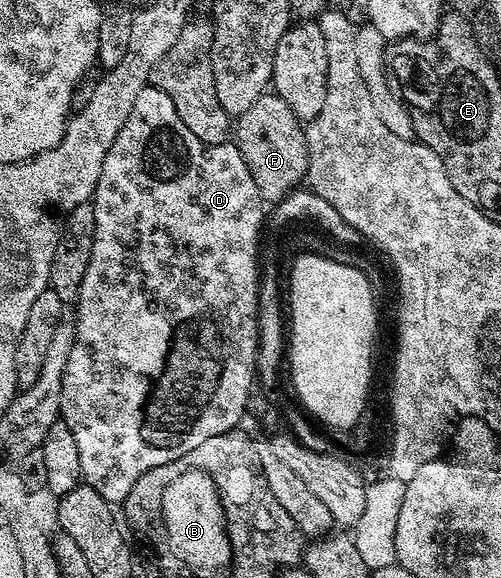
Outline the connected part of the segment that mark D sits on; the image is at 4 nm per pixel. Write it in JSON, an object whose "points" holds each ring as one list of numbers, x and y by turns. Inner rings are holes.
{"points":[[149,85,149,86,146,86,146,87,144,87,144,88,143,88,143,89,142,89,142,93,138,93,138,97,137,97,137,99,135,99,135,101,134,101,134,109,130,109,130,117,126,117,126,125,122,125,122,129,121,129,121,130,120,130,120,132,118,132,118,137,114,137,114,145,110,145,110,153,106,153,106,161,102,161,102,174,101,174,101,175,100,175,100,176,99,176,99,177,98,177,98,185,97,185,97,186,96,186,96,188,95,188,95,189,94,189,94,193,93,193,93,194,92,194,92,198,91,198,91,200,90,200,90,202,91,202,91,204,92,204,92,208,93,208,93,209,94,209,94,245,93,245,93,246,92,246,92,248,91,248,91,249,90,249,90,265,86,265,86,277,82,277,82,285,81,285,81,286,80,286,80,292,79,292,79,293,78,293,78,297,77,297,77,298,76,298,76,299,75,299,75,301,74,301,74,308,75,308,75,307,76,307,76,315,75,315,75,314,74,314,74,322,75,322,75,325,76,325,76,340,75,340,75,341,74,341,74,343,73,343,73,345,72,345,72,348,71,348,71,349,70,349,70,355,69,355,69,356,68,356,68,357,66,357,66,371,65,371,65,372,64,372,64,373,62,373,62,401,61,401,61,402,60,402,60,419,61,419,61,420,62,420,62,422,64,422,64,424,66,424,66,425,67,425,67,427,68,427,68,428,69,428,69,429,70,429,70,433,74,433,74,442,76,442,76,443,77,443,77,444,78,444,78,458,79,458,79,461,80,461,80,464,82,464,82,480,83,480,83,482,84,482,84,483,85,483,85,484,88,484,88,485,89,485,89,486,91,486,91,487,93,487,93,489,95,489,95,490,96,490,96,491,97,491,97,492,98,492,98,493,100,493,100,494,101,494,101,495,102,495,102,497,103,497,103,498,104,498,104,499,105,499,105,501,107,501,107,502,108,502,108,503,110,503,110,504,111,504,111,505,120,505,120,504,123,504,123,502,124,502,124,498,125,498,125,497,126,497,126,493,130,493,130,489,131,489,131,488,132,488,132,487,133,487,133,486,134,486,134,481,138,481,138,477,142,477,142,473,146,473,146,469,158,469,158,465,166,465,166,464,167,464,167,463,180,463,180,462,181,462,181,460,183,460,183,457,184,457,184,455,185,455,185,454,186,454,186,453,190,453,190,451,191,451,191,450,192,450,192,449,195,449,195,448,197,448,197,446,198,446,198,445,199,445,199,444,201,444,201,443,202,443,202,441,206,441,206,440,207,440,207,439,208,439,208,438,210,438,210,437,213,437,213,436,217,436,217,435,218,435,218,433,226,433,226,432,227,432,227,431,231,431,231,430,233,430,233,429,236,429,236,428,239,428,239,427,240,427,240,426,241,426,241,423,240,423,240,418,242,418,242,419,244,419,244,418,245,418,245,415,246,415,246,414,245,414,245,411,246,411,246,409,247,409,247,397,248,397,248,395,249,395,249,394,251,394,251,393,252,393,252,392,253,392,253,391,254,391,254,380,255,380,255,379,256,379,256,378,257,378,257,372,256,372,256,349,257,349,257,343,258,343,258,341,259,341,259,326,258,326,258,325,257,325,257,323,256,323,256,310,257,310,257,307,258,307,258,305,259,305,259,291,260,291,260,283,261,283,261,272,260,272,260,271,259,271,259,270,258,270,258,256,259,256,259,255,260,255,260,254,261,254,261,251,262,251,262,244,261,244,261,245,260,245,260,226,262,226,262,225,263,225,263,223,264,223,264,207,265,207,265,208,266,208,266,203,265,203,265,200,263,200,263,199,261,199,261,197,260,197,260,194,259,194,259,193,258,193,258,185,254,185,254,177,250,177,250,169,249,169,249,168,248,168,248,166,247,166,247,165,246,165,246,161,245,161,245,160,244,160,244,158,243,158,243,157,242,157,242,153,241,153,241,152,240,152,240,148,239,148,239,146,237,146,237,144,236,144,236,143,235,143,235,142,232,142,232,141,229,141,229,142,226,142,226,143,203,143,203,142,202,142,202,141,198,141,198,137,194,137,194,133,190,133,190,129,186,129,186,125,182,125,182,117,178,117,178,113,177,113,177,112,176,112,176,110,175,110,175,109,174,109,174,101,170,101,170,97,166,97,166,93,162,93,162,89,158,89,158,88,157,88,157,87,154,87,154,86,151,86,151,85],[176,293,188,293,188,295,192,295,192,297,186,297,186,299,192,299,192,301,188,301,188,303,186,303,186,301,180,301,180,305,178,305,178,307,180,307,180,311,178,311,178,309,174,309,174,301,172,301,172,303,170,303,170,299,174,299,174,297,172,297,172,295,176,295],[186,307,188,307,188,311,190,311,190,309,192,309,192,365,188,365,188,367,192,367,192,369,180,369,180,367,178,367,178,363,176,363,176,359,174,359,174,361,172,361,172,359,170,359,170,365,164,365,164,367,166,367,166,369,162,369,162,357,164,357,164,353,166,353,166,341,168,341,168,335,170,335,170,325,174,325,174,323,172,323,172,319,174,319,174,317,180,317,180,313,182,313,182,315,186,315]]}

